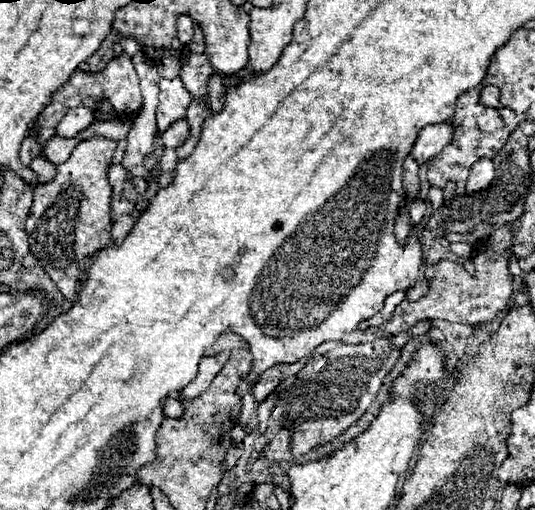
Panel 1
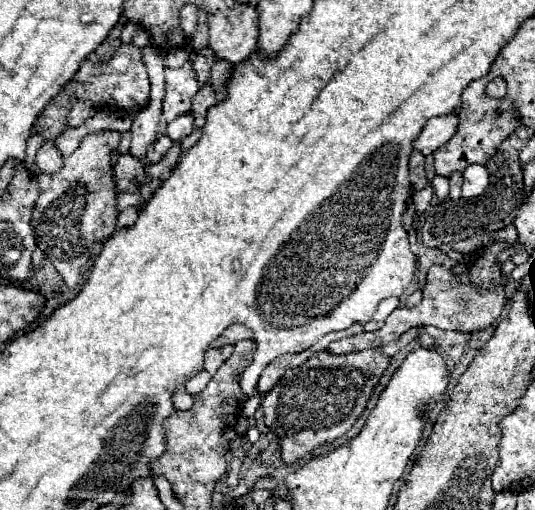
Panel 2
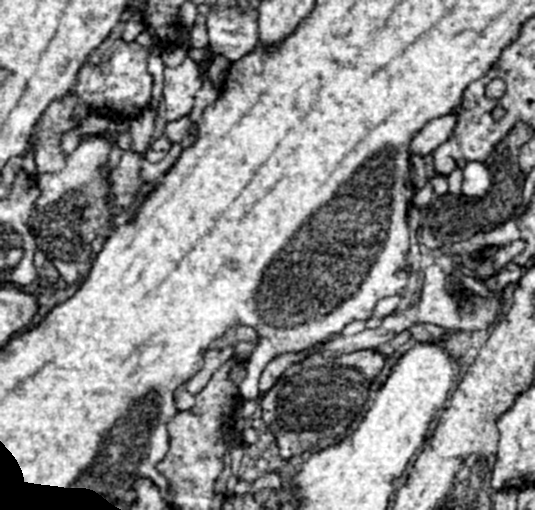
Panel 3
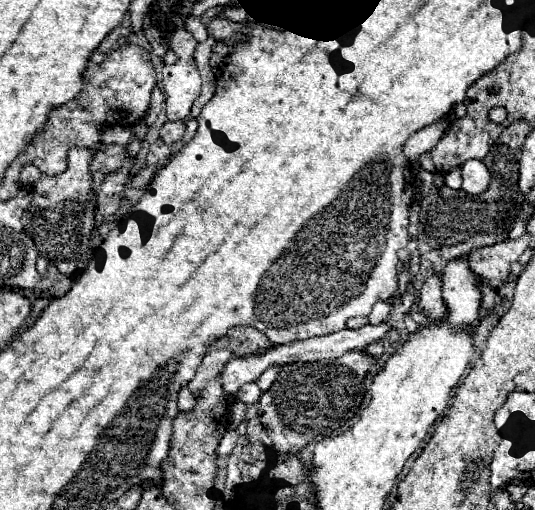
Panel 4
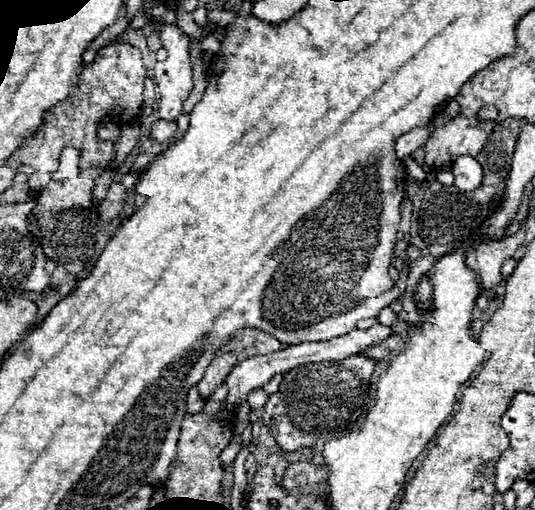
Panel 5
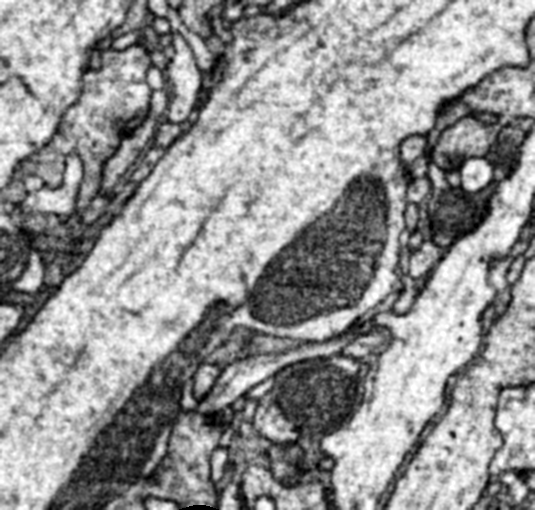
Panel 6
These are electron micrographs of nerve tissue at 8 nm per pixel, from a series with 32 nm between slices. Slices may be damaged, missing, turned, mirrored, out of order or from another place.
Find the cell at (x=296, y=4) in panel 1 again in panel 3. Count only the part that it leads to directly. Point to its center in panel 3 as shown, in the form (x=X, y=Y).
(x=294, y=0)

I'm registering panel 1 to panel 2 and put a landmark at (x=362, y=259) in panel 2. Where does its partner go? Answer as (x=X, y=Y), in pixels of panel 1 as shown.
(x=356, y=267)

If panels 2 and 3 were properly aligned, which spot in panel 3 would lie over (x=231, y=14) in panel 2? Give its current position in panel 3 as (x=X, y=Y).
(x=231, y=14)

